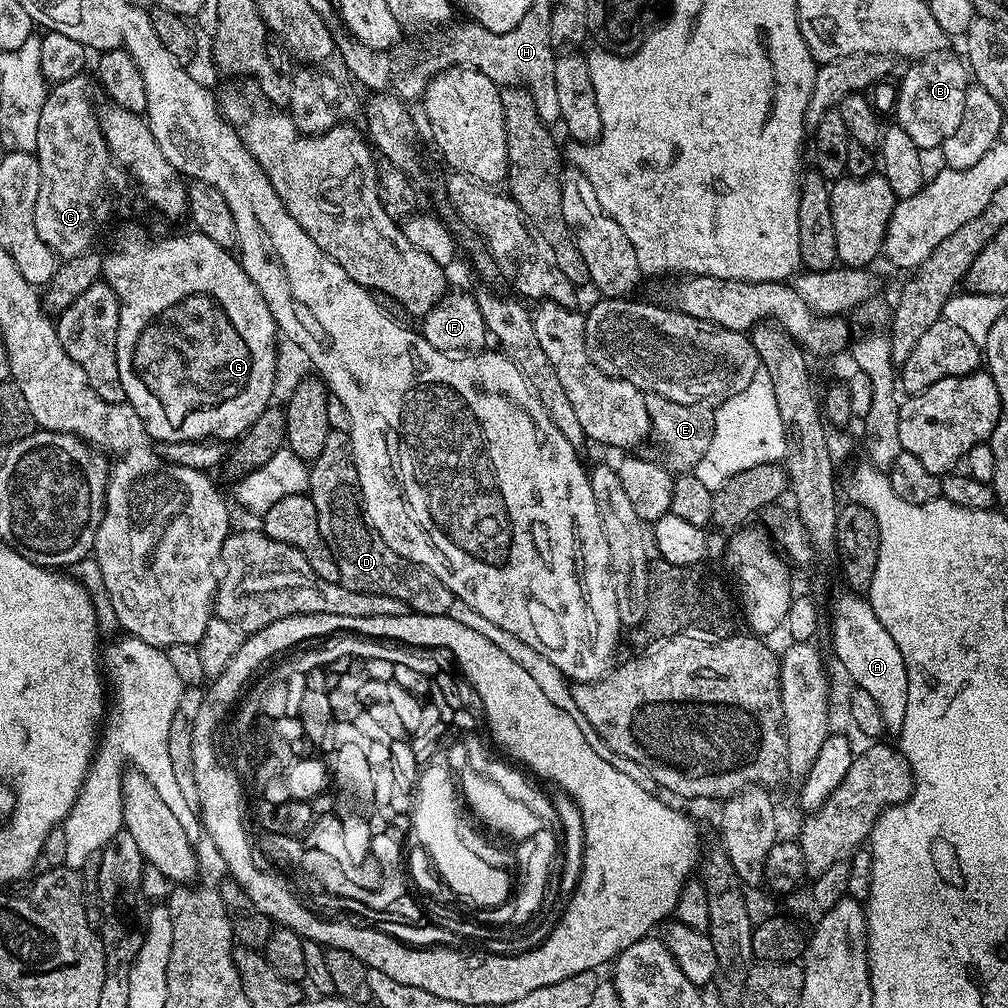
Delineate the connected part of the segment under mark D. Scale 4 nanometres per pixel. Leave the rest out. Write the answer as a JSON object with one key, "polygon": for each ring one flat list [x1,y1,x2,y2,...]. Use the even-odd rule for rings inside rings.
{"polygon":[[331,432,326,438,322,454,311,461,308,474,308,492,318,510,318,530,322,530,325,542,332,548,338,562,339,583,350,590,386,594,406,602,414,612,427,616,446,616,453,602,452,591,430,570,402,558,377,532,368,527,360,502,358,470,352,457,352,438,347,432]]}

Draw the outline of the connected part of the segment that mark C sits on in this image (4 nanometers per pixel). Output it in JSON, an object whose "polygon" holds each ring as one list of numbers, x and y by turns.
{"polygon":[[81,74,53,83,47,89,38,121,35,153,40,163,40,185,38,202,34,202,34,228,42,242,60,258,89,251,96,235,134,192,133,181,113,160,104,140,97,105,92,105,93,81,86,77]]}

